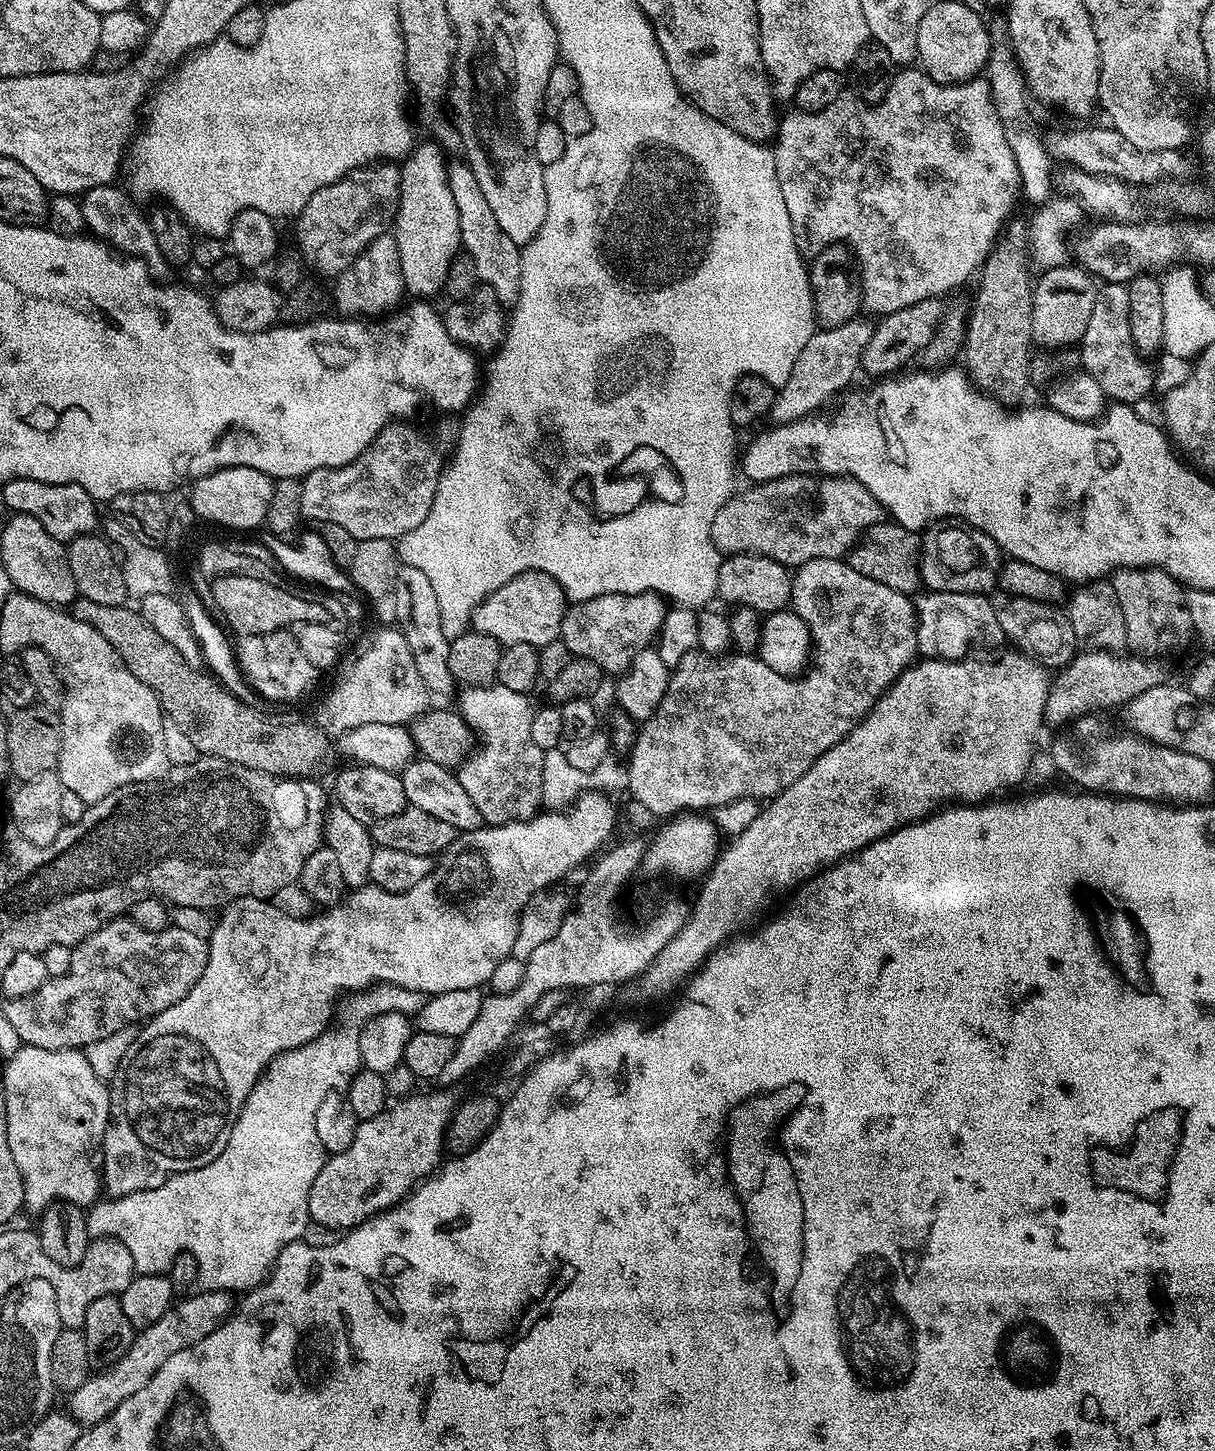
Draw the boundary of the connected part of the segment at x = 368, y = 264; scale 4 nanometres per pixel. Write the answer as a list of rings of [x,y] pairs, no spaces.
[[[395,235],[374,238],[370,246],[346,271],[335,277],[334,308],[348,318],[380,318],[401,307],[406,296],[402,266],[398,262],[398,242]]]

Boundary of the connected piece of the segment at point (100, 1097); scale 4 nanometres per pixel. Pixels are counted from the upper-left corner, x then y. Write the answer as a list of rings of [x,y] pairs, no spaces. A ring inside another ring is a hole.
[[[25,1044],[13,1056],[7,1057],[2,1091],[6,1094],[6,1134],[14,1166],[22,1174],[24,1208],[39,1214],[55,1200],[91,1206],[102,1192],[104,1167],[104,1135],[110,1118],[109,1085],[90,1070],[83,1051],[75,1048],[42,1050]]]

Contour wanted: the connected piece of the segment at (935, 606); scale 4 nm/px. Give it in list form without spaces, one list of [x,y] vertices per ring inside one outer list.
[[[931,590],[925,591],[923,593],[925,596],[917,595],[914,600],[914,609],[916,612],[916,647],[918,649],[919,655],[924,658],[931,658],[934,660],[958,660],[961,659],[975,644],[981,644],[984,648],[995,649],[997,646],[995,644],[1005,643],[1006,637],[1002,626],[998,626],[998,618],[996,617],[996,609],[994,607],[993,601],[988,601],[989,597],[987,595],[975,592],[974,594],[966,594],[965,592],[933,592]]]

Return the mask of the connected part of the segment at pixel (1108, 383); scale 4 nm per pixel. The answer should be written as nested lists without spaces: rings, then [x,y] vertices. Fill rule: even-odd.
[[[1101,283],[1099,287],[1096,289],[1096,297],[1094,298],[1094,310],[1090,314],[1090,323],[1086,325],[1086,334],[1081,338],[1078,351],[1080,351],[1080,360],[1082,363],[1083,371],[1086,371],[1090,374],[1090,378],[1094,378],[1094,382],[1098,382],[1098,386],[1102,386],[1102,390],[1104,391],[1105,397],[1109,401],[1115,402],[1117,404],[1131,404],[1136,405],[1139,400],[1145,399],[1149,395],[1148,391],[1153,391],[1154,388],[1154,368],[1153,365],[1148,365],[1143,355],[1137,352],[1136,347],[1134,346],[1134,342],[1130,338],[1130,298],[1128,297],[1128,290],[1125,285],[1122,284],[1105,284]]]

